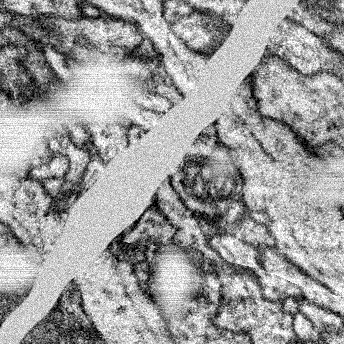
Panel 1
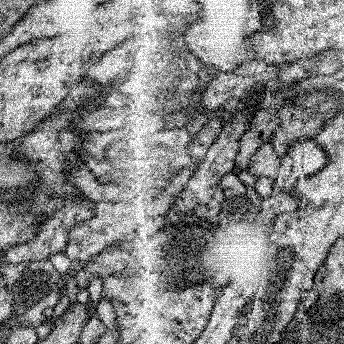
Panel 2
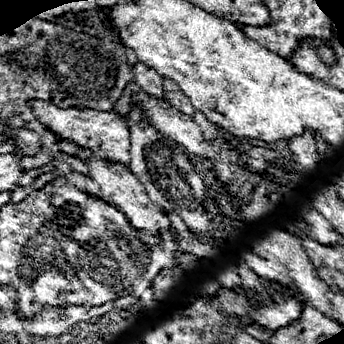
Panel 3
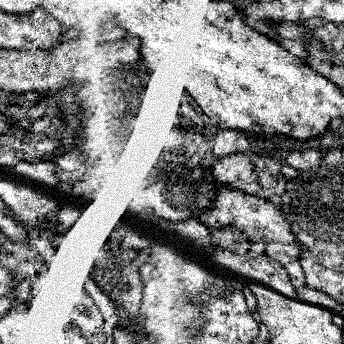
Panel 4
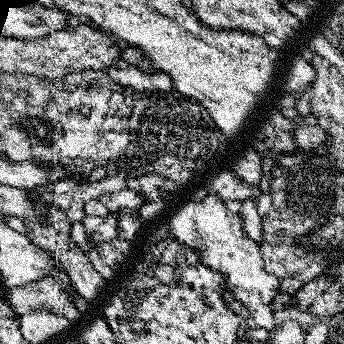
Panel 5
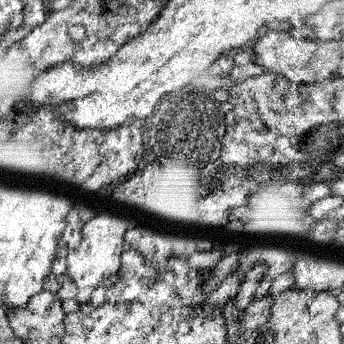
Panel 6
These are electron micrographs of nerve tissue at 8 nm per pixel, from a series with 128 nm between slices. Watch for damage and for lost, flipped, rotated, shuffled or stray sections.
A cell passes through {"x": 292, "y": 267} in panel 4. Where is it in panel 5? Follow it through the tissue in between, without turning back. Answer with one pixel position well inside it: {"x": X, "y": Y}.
{"x": 251, "y": 220}

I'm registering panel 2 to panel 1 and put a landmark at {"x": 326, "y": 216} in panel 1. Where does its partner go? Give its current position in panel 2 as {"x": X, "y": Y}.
{"x": 12, "y": 185}

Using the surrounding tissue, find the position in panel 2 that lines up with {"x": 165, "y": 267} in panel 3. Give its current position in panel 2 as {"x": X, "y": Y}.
{"x": 215, "y": 223}

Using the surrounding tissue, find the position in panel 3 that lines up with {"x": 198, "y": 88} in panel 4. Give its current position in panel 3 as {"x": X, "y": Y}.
{"x": 253, "y": 129}

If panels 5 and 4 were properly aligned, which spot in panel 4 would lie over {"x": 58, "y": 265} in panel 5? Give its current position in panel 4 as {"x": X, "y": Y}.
{"x": 35, "y": 240}

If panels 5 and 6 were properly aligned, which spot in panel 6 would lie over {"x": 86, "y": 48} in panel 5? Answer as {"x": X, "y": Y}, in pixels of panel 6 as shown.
{"x": 263, "y": 52}

